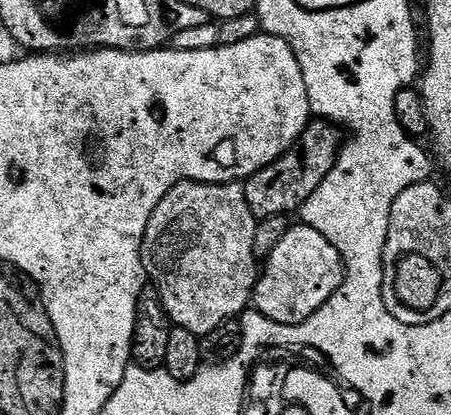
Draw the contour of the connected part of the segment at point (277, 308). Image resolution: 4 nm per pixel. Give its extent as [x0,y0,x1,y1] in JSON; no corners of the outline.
[252,224,346,326]

